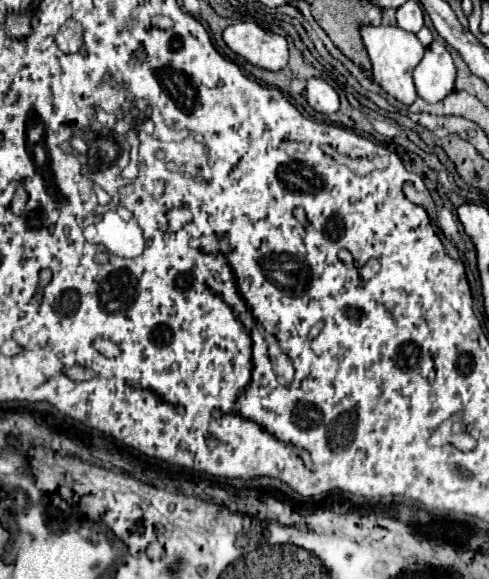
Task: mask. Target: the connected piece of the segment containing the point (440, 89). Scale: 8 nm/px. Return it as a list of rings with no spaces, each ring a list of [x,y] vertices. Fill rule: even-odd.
[[[432,42],[426,48],[426,56],[414,70],[416,92],[422,100],[434,104],[446,98],[454,90],[456,66],[444,44]]]

